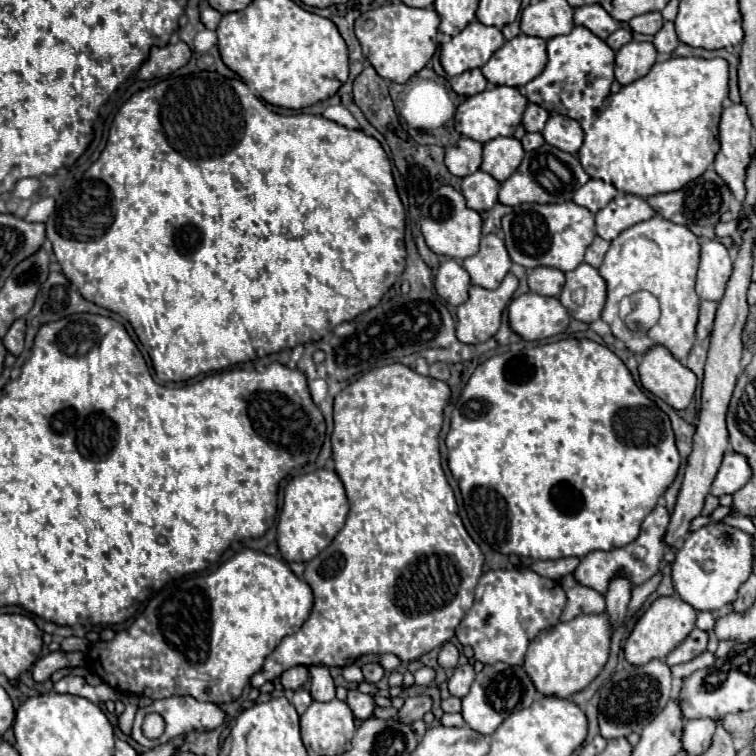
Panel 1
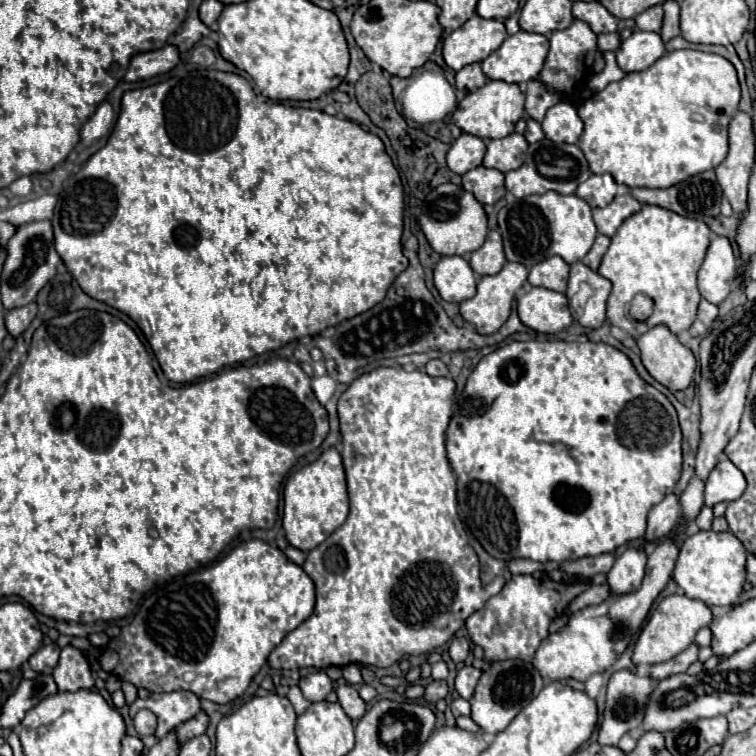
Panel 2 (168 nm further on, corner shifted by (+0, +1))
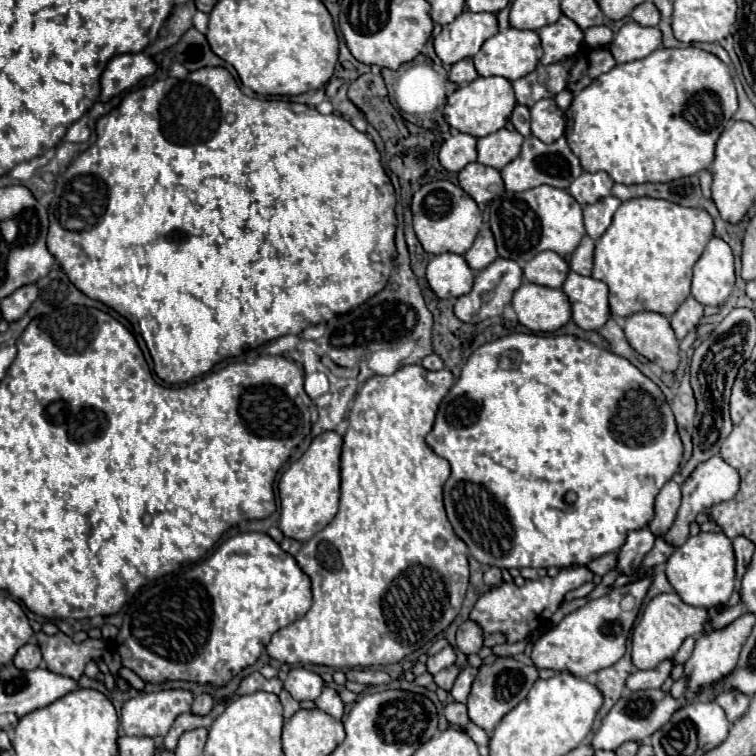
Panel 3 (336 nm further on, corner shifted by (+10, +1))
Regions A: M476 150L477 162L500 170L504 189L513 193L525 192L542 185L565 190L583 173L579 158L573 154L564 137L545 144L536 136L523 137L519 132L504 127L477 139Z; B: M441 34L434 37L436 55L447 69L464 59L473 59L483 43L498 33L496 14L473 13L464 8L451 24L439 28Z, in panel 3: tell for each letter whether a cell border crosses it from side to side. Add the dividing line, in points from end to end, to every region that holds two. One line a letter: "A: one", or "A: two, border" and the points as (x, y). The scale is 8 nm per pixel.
A: two, border (524, 137), (520, 152), (501, 170)
B: one

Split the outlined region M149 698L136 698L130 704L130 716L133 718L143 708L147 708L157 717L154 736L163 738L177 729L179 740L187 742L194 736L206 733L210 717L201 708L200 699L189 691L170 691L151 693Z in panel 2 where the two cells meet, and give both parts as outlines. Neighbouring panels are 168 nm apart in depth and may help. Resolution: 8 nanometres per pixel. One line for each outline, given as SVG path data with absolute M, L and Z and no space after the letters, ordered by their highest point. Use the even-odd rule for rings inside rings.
M170 691L151 693L149 698L136 698L130 704L130 716L133 718L143 708L147 708L157 717L154 736L163 738L169 732L196 716L202 710L200 699L189 691Z
M199 710L196 716L191 717L187 722L183 722L179 727L176 727L179 740L182 743L187 742L194 736L206 733L210 724L210 717L203 710Z

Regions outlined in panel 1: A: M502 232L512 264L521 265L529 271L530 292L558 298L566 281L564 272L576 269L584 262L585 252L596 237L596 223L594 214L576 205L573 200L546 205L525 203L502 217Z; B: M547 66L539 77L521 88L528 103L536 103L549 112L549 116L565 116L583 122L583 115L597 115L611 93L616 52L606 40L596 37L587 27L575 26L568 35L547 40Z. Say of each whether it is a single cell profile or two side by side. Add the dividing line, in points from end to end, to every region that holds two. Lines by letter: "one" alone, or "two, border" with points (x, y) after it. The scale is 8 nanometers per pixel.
A: two, border (529, 271), (535, 266), (551, 266), (563, 272)
B: one

